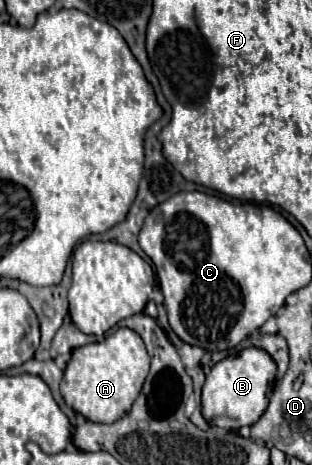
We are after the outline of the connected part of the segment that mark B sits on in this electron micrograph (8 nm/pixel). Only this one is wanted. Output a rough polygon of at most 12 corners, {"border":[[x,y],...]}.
{"border":[[247,347],[213,365],[203,385],[209,425],[253,425],[277,363]]}

